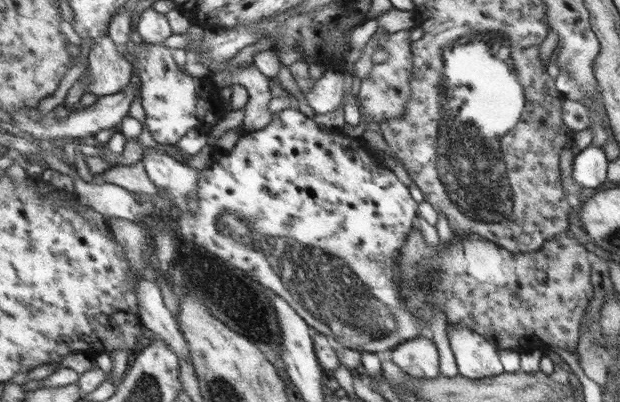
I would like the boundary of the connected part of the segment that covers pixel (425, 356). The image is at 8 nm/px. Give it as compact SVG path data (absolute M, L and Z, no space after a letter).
M431 336L403 342L392 350L391 359L415 378L435 378L440 375L439 352Z

